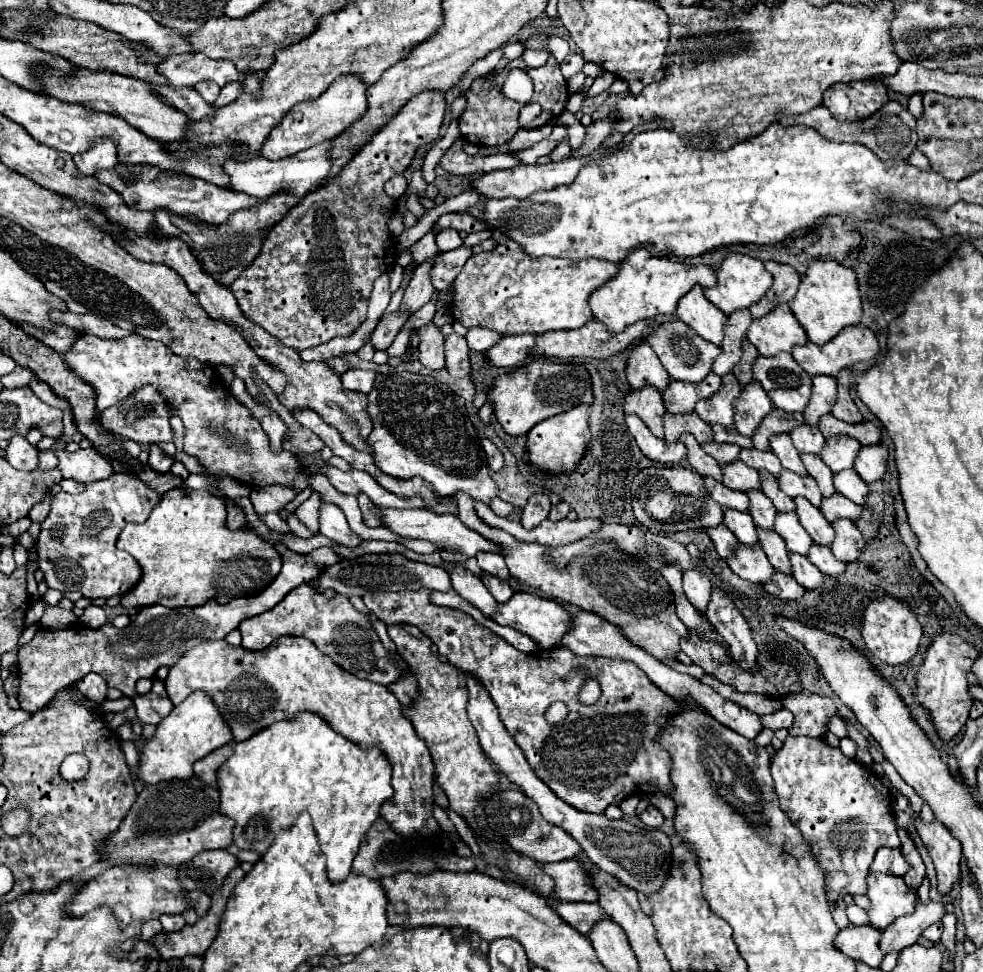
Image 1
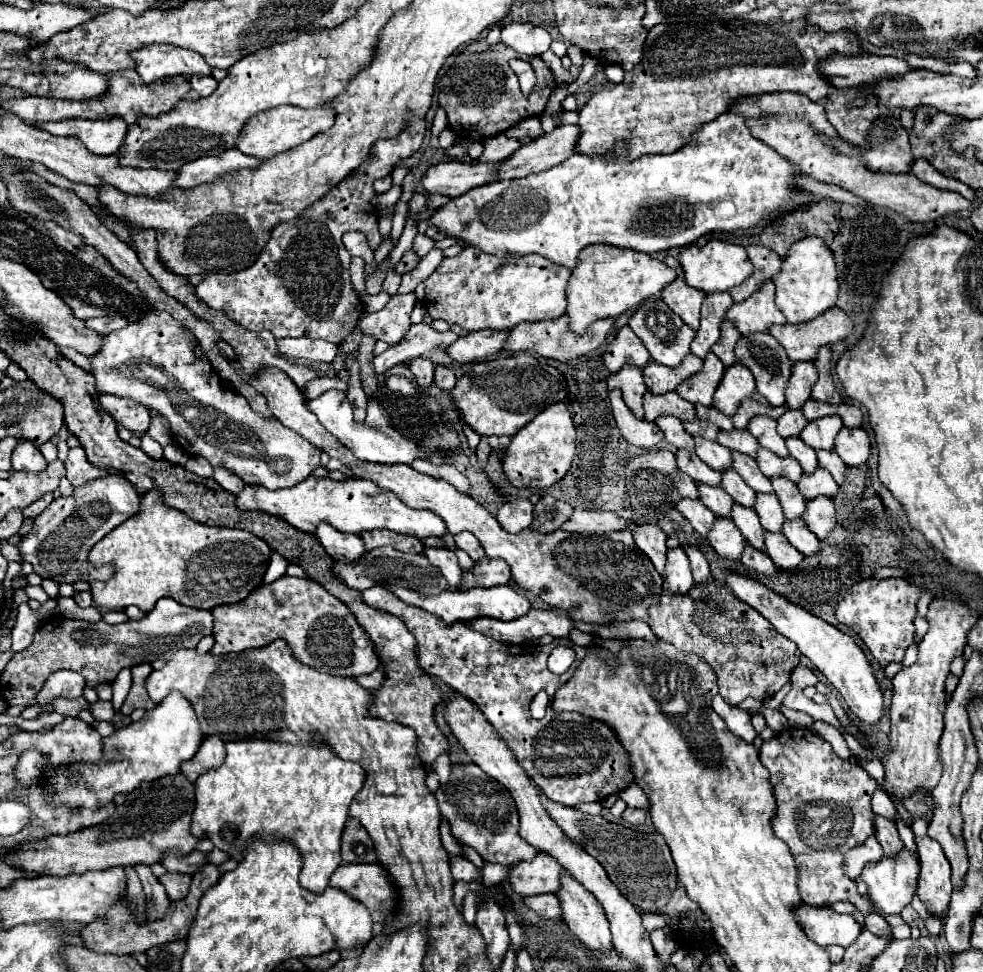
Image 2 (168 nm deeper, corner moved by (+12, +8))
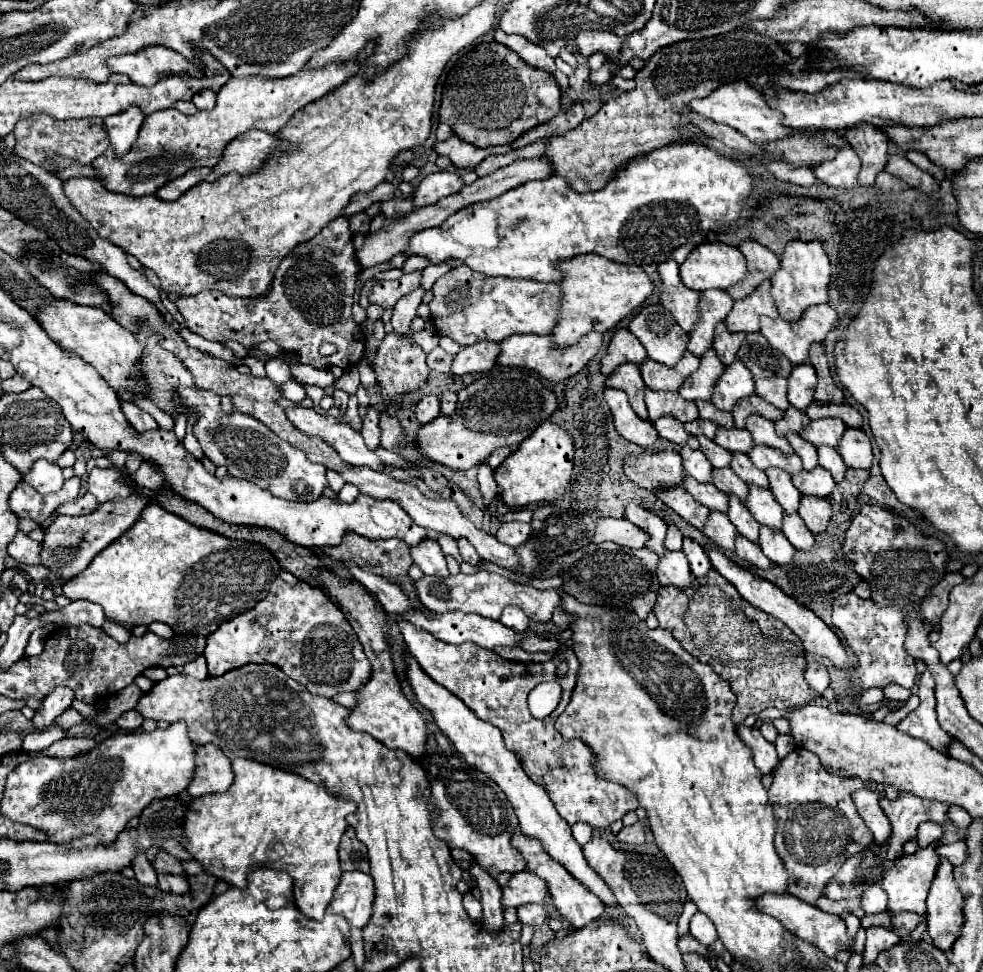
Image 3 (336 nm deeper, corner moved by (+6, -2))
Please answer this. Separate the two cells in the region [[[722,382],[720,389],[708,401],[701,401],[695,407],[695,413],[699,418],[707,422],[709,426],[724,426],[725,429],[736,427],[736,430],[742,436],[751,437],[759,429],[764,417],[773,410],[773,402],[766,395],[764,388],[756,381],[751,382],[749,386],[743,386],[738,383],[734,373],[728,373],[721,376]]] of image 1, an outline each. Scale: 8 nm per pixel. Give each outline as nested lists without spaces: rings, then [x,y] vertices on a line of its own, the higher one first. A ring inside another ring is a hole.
[[[734,373],[721,376],[720,389],[708,401],[701,401],[695,407],[699,418],[709,426],[724,426],[725,429],[734,427],[735,401],[740,397],[742,385],[738,383]]]
[[[753,381],[751,385],[743,386],[740,397],[736,398],[734,427],[742,436],[751,437],[771,410],[773,402],[761,384]]]

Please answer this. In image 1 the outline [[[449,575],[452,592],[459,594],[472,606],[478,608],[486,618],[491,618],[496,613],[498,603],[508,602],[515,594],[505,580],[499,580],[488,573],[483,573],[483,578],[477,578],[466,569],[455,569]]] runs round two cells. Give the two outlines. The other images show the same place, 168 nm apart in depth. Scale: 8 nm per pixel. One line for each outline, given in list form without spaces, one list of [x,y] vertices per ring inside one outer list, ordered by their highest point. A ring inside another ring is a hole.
[[[455,569],[449,575],[452,592],[459,594],[472,606],[478,608],[486,618],[491,618],[496,613],[499,602],[490,594],[481,578],[477,578],[475,574],[469,573],[466,569]]]
[[[483,573],[483,578],[481,579],[485,583],[486,588],[488,588],[488,591],[490,591],[490,594],[500,604],[508,602],[512,595],[515,594],[515,591],[512,591],[512,587],[505,580],[499,580],[499,578],[488,573]]]

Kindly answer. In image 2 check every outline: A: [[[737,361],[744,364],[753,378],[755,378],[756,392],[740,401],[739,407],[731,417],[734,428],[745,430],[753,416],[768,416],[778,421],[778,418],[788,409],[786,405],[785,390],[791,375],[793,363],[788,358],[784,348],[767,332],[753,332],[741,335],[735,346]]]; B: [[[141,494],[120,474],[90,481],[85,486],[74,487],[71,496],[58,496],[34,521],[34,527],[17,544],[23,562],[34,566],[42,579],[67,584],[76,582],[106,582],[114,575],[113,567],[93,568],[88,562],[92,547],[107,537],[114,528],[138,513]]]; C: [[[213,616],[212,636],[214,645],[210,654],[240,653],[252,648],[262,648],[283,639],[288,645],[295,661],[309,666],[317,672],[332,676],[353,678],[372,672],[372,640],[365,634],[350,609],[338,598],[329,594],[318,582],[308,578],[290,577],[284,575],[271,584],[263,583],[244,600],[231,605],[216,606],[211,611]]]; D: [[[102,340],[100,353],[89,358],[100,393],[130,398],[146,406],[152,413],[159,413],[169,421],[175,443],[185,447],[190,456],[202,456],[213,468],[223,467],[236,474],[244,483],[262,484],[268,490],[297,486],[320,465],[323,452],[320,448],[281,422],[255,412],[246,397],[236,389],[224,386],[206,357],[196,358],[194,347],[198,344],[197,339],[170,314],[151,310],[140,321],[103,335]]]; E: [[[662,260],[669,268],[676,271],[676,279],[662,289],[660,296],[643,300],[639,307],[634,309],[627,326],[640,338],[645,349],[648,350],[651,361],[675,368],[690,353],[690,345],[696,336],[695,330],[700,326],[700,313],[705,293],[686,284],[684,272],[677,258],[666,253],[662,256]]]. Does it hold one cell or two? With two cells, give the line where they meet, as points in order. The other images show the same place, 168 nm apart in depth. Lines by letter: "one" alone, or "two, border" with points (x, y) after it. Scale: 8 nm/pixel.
A: two, border (757, 390), (773, 405), (785, 405)
B: one
C: one
D: one
E: two, border (660, 295), (661, 299), (694, 331)

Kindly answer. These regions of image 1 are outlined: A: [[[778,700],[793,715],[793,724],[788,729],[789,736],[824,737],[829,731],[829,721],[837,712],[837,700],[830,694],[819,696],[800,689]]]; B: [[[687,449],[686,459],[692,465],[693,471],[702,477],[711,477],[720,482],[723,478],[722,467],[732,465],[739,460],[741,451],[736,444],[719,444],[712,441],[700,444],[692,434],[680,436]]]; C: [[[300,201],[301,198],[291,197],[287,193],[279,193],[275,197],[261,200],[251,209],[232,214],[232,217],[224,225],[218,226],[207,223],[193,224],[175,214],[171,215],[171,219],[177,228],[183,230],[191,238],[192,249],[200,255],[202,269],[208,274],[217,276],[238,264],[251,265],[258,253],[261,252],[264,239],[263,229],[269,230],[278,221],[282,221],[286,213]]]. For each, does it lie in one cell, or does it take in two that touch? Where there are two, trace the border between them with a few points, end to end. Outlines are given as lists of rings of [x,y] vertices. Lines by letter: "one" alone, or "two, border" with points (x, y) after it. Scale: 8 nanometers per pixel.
A: one
B: two, border (701, 444), (701, 447), (721, 467)
C: one

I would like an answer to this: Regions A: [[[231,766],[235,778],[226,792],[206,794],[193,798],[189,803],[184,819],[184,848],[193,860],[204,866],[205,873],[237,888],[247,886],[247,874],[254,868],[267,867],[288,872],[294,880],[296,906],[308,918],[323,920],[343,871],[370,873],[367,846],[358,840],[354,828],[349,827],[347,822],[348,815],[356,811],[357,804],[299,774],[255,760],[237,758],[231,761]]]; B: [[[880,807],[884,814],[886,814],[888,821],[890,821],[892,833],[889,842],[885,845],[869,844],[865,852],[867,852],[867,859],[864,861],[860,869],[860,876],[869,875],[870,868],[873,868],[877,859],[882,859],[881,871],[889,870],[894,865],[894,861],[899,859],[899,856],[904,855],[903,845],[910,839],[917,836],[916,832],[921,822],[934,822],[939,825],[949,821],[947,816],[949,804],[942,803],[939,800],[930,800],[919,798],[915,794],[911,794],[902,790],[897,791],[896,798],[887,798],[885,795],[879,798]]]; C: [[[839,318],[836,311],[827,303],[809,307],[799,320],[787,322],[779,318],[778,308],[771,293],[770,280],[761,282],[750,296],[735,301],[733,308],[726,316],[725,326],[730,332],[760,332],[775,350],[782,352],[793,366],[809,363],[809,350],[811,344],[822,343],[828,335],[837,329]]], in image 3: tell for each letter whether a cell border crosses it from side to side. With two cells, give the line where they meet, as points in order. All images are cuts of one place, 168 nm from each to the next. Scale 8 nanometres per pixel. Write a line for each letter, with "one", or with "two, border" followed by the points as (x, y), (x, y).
A: two, border (349, 827), (343, 832), (337, 850), (339, 865), (343, 870)
B: one
C: two, border (778, 317), (771, 318), (764, 315), (759, 320), (759, 331)

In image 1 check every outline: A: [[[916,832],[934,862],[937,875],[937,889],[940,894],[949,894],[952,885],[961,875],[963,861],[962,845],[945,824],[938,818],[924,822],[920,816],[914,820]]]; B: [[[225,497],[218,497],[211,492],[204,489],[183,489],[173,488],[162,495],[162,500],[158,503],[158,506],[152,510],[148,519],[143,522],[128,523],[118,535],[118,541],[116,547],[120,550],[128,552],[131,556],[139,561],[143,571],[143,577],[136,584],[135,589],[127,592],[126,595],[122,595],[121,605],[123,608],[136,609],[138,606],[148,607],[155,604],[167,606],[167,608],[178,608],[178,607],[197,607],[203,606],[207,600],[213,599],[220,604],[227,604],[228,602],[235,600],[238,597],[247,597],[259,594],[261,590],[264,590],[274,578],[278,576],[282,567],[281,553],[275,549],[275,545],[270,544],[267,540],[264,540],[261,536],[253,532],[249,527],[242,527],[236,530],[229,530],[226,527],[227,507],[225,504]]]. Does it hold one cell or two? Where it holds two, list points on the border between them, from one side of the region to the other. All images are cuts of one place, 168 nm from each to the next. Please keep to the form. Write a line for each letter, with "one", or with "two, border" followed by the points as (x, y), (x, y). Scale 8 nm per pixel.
A: one
B: one

